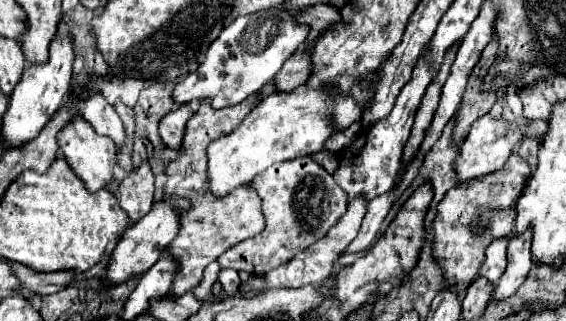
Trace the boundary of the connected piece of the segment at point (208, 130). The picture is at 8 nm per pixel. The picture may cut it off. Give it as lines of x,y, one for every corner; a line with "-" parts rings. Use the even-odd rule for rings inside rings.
251,95
243,103
235,107
223,107
223,109
213,109
207,101
201,103
199,111
189,119
187,131
183,137
183,145
179,149
179,157
173,159
165,167
165,185
163,185
163,201
169,201
173,197
185,197
191,201
189,209
179,211
179,233
177,237
169,243
167,253
179,263
177,275
173,279
171,295
179,297
187,291
191,291
203,277
203,269
215,261
221,253
231,249
233,245
251,239
259,235
265,227
263,213
261,213
261,199
253,193
253,189
237,187
233,193
223,197
223,201
217,201
215,197
209,197
209,191
205,185
209,183
205,177
205,145
213,141
213,137
221,137
221,133
231,133
243,117
261,101
261,95

